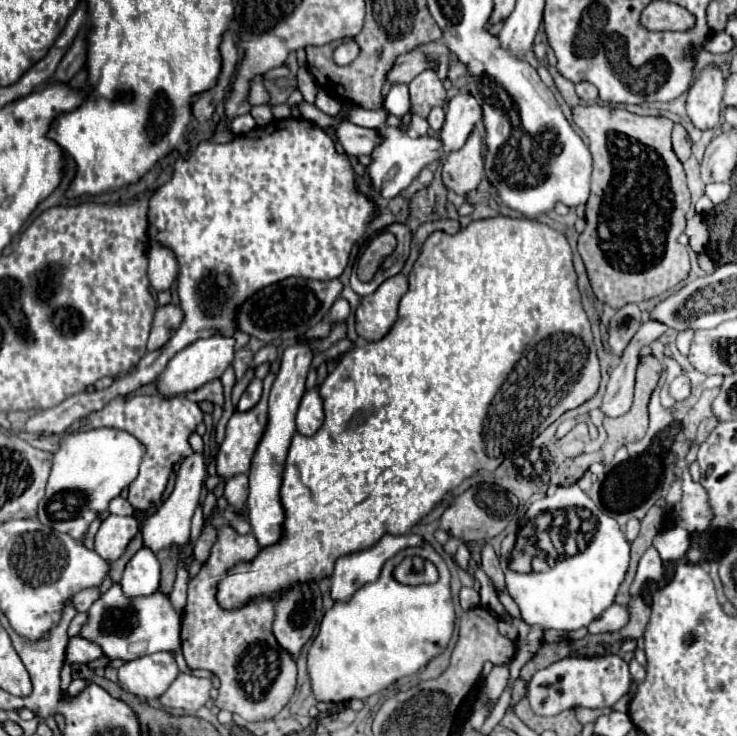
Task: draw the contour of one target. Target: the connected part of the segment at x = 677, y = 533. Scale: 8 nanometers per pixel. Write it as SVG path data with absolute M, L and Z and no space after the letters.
M673 527L667 531L661 531L655 537L655 547L661 553L663 561L681 559L691 545L691 533L683 527Z

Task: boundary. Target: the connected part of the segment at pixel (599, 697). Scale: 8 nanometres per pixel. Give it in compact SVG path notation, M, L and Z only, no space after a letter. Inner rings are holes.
M607 655L601 659L567 657L533 675L529 683L529 703L535 715L557 715L569 707L603 709L617 703L629 691L629 683L629 665L619 655Z

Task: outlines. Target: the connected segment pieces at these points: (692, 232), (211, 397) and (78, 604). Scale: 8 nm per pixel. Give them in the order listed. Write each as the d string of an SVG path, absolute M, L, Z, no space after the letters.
M695 215L695 217L691 217L691 219L687 221L685 233L689 235L689 245L691 245L691 249L697 251L697 253L701 253L701 251L705 249L707 239L709 239L709 233L707 233L707 227L705 227L701 215Z
M221 379L207 381L205 385L201 385L197 389L195 395L189 395L189 399L193 399L193 401L213 401L213 403L221 403L223 401L223 385L221 385Z
M89 587L89 589L83 589L83 591L79 591L79 593L75 593L73 597L71 597L71 603L73 603L73 607L77 609L77 611L87 611L91 605L93 605L93 601L97 601L99 599L99 587Z

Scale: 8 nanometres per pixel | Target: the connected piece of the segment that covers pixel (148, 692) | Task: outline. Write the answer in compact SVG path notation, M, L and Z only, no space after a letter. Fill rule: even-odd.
M169 653L145 655L119 667L121 687L147 701L161 697L177 675L179 667L175 663L175 657Z

